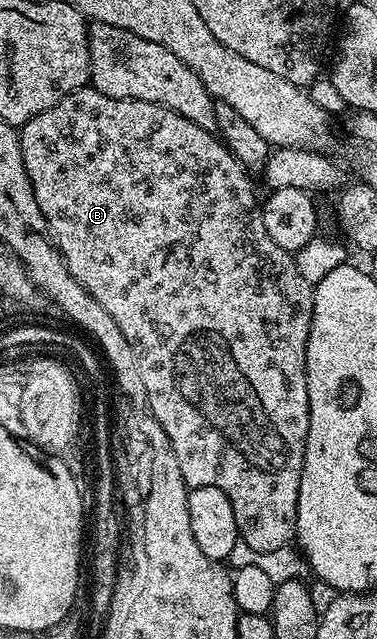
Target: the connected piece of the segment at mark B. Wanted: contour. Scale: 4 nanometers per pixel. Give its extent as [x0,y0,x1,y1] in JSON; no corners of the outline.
[19,86,313,552]

